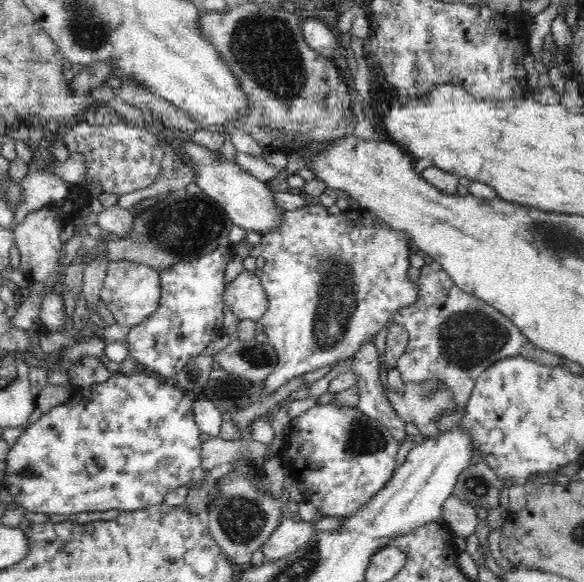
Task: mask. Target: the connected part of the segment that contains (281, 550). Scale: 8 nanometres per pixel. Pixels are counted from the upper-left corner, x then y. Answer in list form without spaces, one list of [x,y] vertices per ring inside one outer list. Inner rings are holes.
[[[280,508],[278,526],[274,528],[274,532],[262,544],[265,554],[264,560],[270,561],[282,558],[282,556],[290,554],[292,550],[296,550],[298,546],[302,546],[308,540],[308,536],[314,532],[311,525],[312,522],[306,523],[304,520],[296,523],[292,520],[292,517],[284,515]]]

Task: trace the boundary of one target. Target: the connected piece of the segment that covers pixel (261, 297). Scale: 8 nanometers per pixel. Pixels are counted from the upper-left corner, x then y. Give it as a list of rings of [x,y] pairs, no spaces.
[[[244,270],[225,286],[224,306],[241,320],[260,320],[266,312],[267,296],[260,278]]]

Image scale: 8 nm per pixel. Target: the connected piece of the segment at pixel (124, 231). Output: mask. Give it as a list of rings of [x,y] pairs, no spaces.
[[[100,194],[97,196],[104,210],[97,214],[97,224],[107,233],[120,239],[129,239],[135,227],[135,216],[129,208],[119,207],[116,194]]]

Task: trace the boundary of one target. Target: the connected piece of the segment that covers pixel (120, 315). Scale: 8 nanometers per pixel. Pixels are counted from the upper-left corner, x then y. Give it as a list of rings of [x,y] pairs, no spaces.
[[[114,260],[108,267],[101,290],[101,297],[108,304],[116,323],[124,327],[140,324],[152,314],[159,304],[160,273],[136,260]]]

